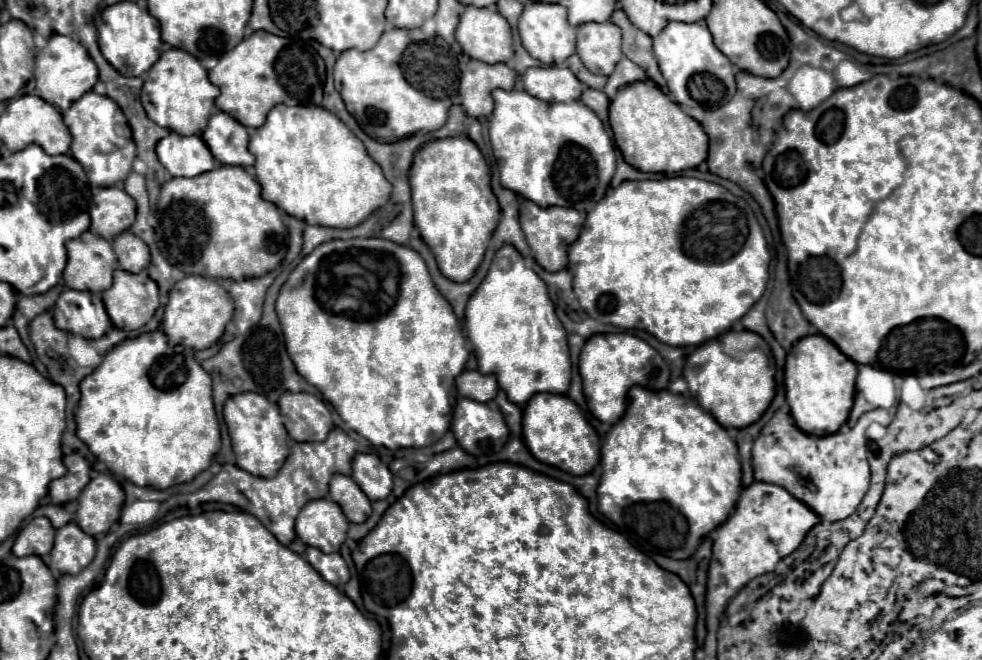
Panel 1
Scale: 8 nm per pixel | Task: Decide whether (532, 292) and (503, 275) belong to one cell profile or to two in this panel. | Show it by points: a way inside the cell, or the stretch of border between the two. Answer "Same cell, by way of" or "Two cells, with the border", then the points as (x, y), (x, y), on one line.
Same cell, by way of (522, 278)

